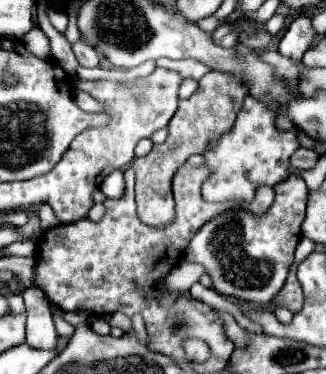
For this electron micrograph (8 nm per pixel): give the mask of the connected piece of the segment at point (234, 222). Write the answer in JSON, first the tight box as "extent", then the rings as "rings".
{"extent":[183,175,307,305],"rings":[[[291,175],[281,185],[275,185],[275,201],[265,215],[255,217],[249,211],[235,209],[205,223],[183,251],[183,261],[203,265],[217,293],[267,305],[285,285],[287,269],[293,263],[293,253],[301,239],[305,203],[307,185],[301,177]]]}

